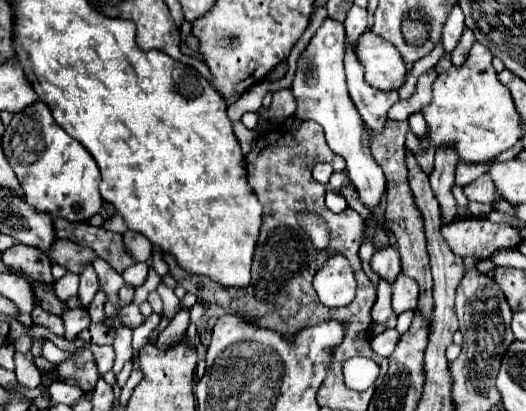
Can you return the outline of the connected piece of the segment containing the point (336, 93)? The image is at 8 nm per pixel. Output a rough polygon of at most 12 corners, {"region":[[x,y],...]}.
{"region":[[327,18],[301,52],[297,118],[323,126],[369,210],[363,240],[393,244],[377,216],[387,180],[371,158],[343,70],[343,24]]}

